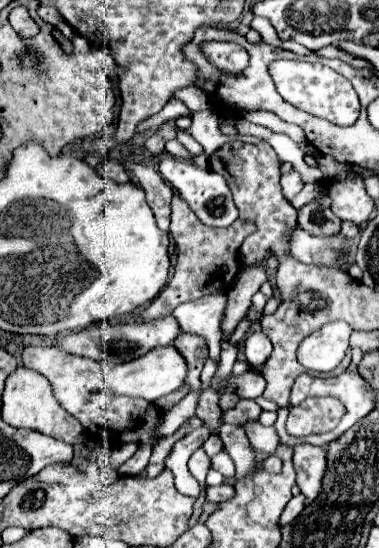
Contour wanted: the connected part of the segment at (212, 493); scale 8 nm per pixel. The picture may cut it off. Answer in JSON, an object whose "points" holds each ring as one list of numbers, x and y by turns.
{"points":[[222,484,222,486,208,486,206,488,206,500,208,502,226,502,234,494,232,484]]}

